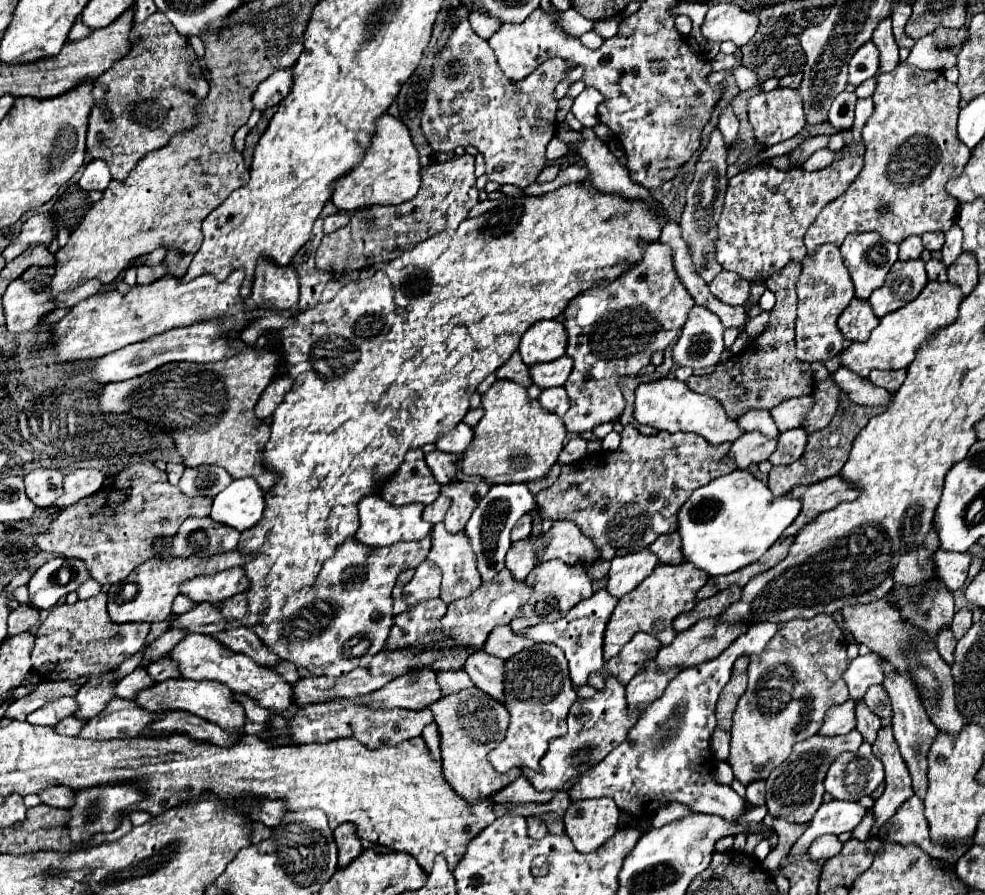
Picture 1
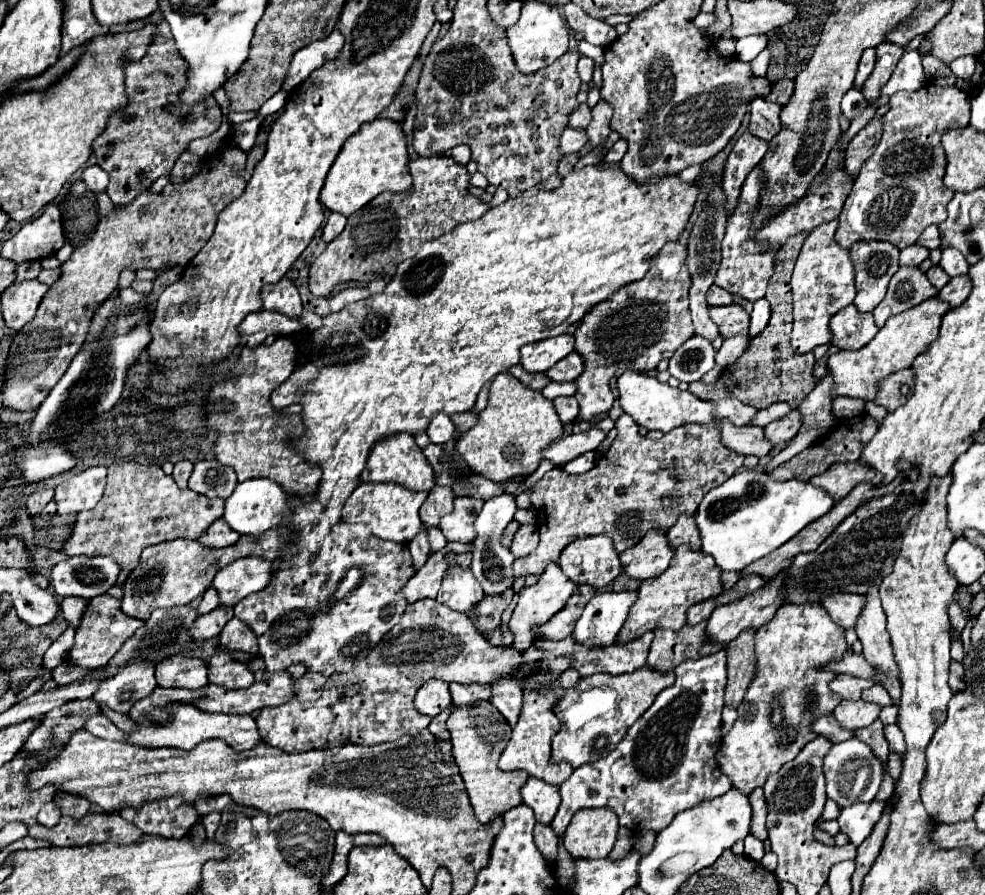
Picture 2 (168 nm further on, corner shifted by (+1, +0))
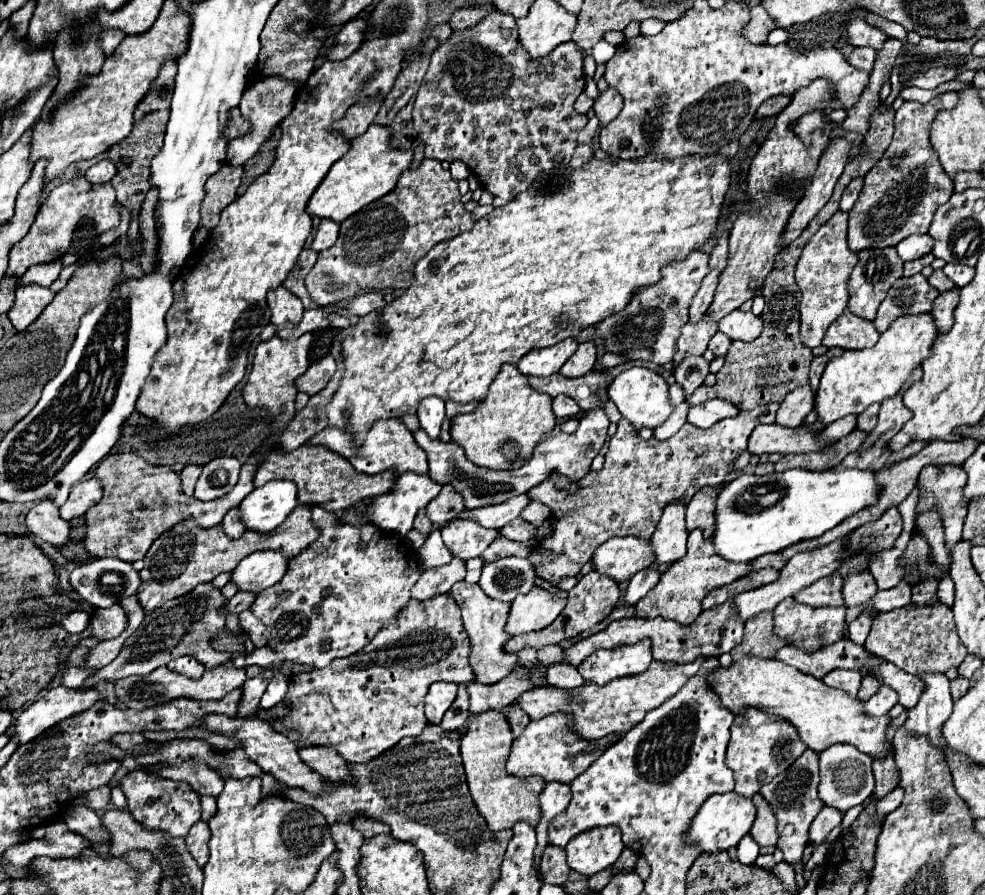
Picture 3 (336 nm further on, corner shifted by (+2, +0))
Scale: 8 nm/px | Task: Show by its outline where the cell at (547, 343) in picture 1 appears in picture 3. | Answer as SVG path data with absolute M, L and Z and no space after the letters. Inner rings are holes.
M574 338L546 348L534 348L522 356L522 360L518 362L518 370L526 376L552 376L576 352L576 348L578 342Z

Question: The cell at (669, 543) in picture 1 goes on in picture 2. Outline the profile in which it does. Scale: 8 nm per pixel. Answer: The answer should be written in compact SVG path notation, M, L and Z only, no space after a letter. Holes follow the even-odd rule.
M679 516L677 524L667 530L667 536L673 548L677 548L679 544L689 544L693 550L701 548L701 536L697 532L695 516Z

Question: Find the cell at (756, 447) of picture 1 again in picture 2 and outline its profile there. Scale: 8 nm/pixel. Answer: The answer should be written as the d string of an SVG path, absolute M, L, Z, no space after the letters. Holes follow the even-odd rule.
M793 408L791 412L787 412L787 416L783 420L775 420L769 426L765 426L765 436L769 442L773 442L773 446L789 442L791 438L795 438L795 434L801 428L801 412L799 408Z

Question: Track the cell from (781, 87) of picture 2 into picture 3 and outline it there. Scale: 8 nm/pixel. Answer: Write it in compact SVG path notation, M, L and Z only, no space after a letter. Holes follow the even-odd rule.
M774 96L774 98L768 98L760 108L758 108L758 118L764 118L764 116L776 116L780 114L786 106L790 104L790 96Z

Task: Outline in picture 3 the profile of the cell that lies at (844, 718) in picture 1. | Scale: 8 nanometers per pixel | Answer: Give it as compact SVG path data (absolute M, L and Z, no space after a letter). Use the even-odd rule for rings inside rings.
M880 686L880 692L876 696L872 696L868 702L862 704L862 710L868 714L868 716L884 716L888 714L888 710L898 702L898 696L896 692L892 692L892 688L884 688Z

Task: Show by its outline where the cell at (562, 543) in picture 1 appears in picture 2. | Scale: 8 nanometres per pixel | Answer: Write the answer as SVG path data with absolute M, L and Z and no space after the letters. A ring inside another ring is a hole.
M587 536L571 542L559 558L561 570L575 584L603 588L621 574L619 552L607 536Z

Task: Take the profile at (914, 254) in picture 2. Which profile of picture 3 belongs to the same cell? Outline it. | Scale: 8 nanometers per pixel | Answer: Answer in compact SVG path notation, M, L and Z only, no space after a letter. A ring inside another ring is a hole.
M926 254L926 256L922 256L922 258L904 262L904 276L914 276L914 274L918 274L924 266L932 264L932 260L934 260L934 256L932 256L932 254Z

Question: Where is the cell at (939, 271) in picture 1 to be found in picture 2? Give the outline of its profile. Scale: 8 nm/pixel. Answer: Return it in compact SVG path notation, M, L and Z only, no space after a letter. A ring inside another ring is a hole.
M933 266L929 272L927 272L927 278L929 278L929 282L937 288L937 290L941 290L951 278L941 270L941 266Z

